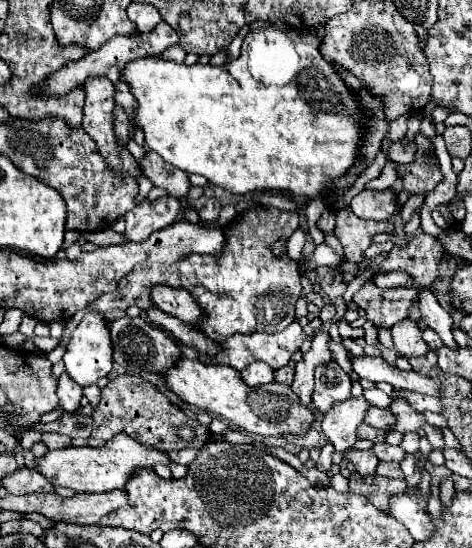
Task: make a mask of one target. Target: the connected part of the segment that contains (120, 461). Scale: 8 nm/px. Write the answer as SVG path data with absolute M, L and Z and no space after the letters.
M119 433L107 443L99 447L65 447L57 451L49 451L43 459L37 459L37 471L47 477L49 483L69 487L77 493L103 493L111 489L123 489L127 481L135 475L139 469L153 469L157 463L171 467L173 461L165 451L157 451L153 447L145 447L137 443L127 433Z

